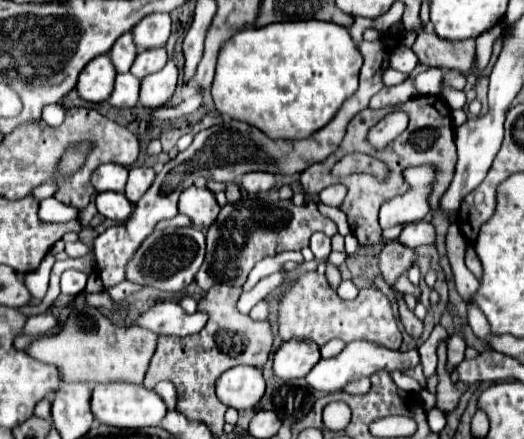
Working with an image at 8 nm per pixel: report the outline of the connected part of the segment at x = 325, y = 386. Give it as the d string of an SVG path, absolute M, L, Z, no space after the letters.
M351 342L347 344L337 356L323 360L319 364L315 364L315 368L305 376L307 384L315 390L321 392L339 392L343 390L349 382L359 380L363 376L371 376L379 370L407 370L407 368L415 368L419 364L419 352L413 348L409 352L395 352L395 350L387 350L383 346L375 346L371 342Z

